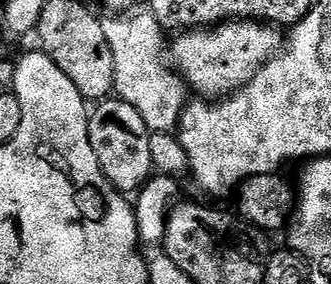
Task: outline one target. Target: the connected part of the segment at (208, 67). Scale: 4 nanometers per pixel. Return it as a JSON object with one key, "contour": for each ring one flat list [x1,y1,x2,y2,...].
{"contour":[[231,19,221,25,199,27,177,34,168,53,172,65,202,99,225,99,244,88,259,69,283,48,283,34,273,24,253,19]]}

